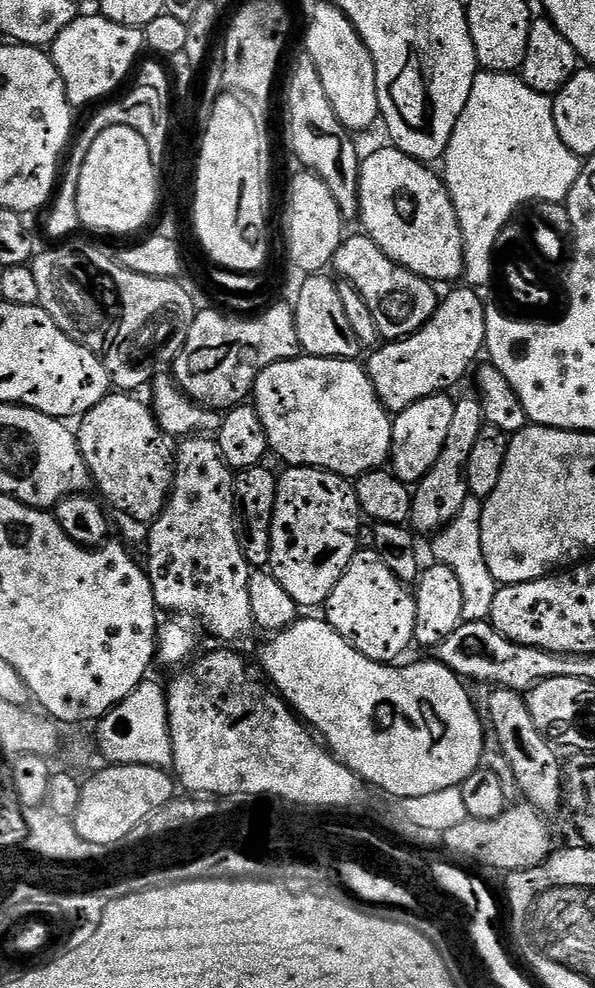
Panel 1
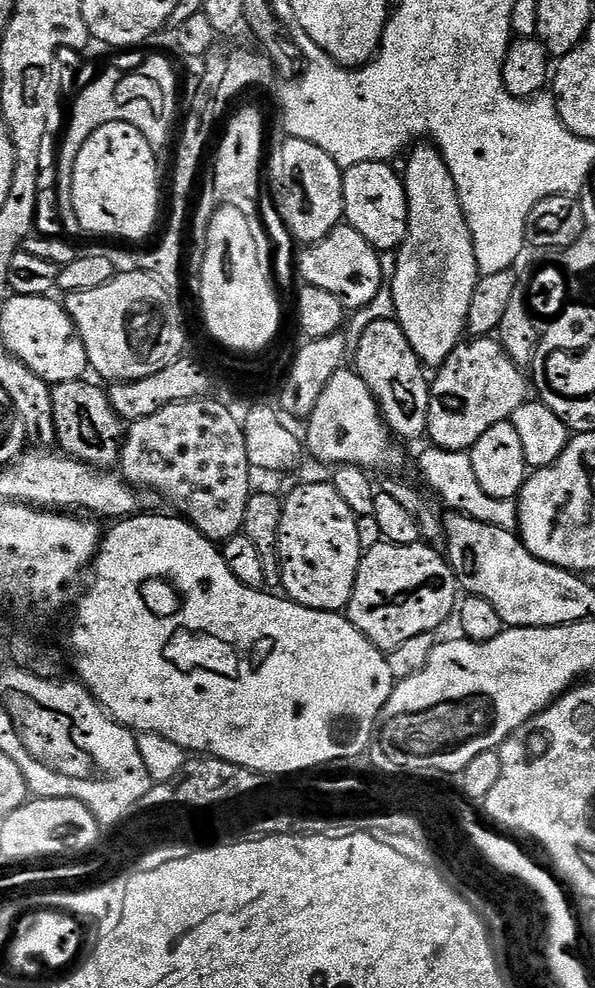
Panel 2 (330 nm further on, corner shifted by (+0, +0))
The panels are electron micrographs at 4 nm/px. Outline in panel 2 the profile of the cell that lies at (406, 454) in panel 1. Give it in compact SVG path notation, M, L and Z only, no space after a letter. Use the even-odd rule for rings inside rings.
M492 336L465 339L435 369L428 393L427 439L446 451L467 453L498 422L511 420L514 410L530 396L530 384L525 373L502 350L499 339Z

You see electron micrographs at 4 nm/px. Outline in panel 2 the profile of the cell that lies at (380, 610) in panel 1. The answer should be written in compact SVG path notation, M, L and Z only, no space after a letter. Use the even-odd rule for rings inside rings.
M382 542L363 553L346 609L351 622L372 645L387 654L423 632L435 633L458 608L452 568L427 542L398 546Z

